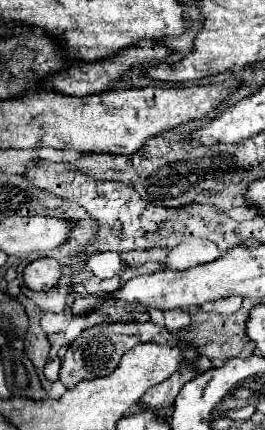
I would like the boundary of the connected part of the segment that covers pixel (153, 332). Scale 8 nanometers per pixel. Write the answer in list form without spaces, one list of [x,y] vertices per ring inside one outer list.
[[[113,322],[113,324],[97,324],[93,328],[83,330],[77,340],[67,348],[65,356],[63,356],[63,364],[61,364],[61,372],[59,372],[59,380],[63,382],[65,388],[73,388],[77,386],[81,380],[93,380],[93,378],[101,378],[111,374],[121,356],[131,350],[137,344],[143,342],[157,342],[157,344],[177,344],[177,336],[171,334],[165,326],[153,324],[153,322]]]

